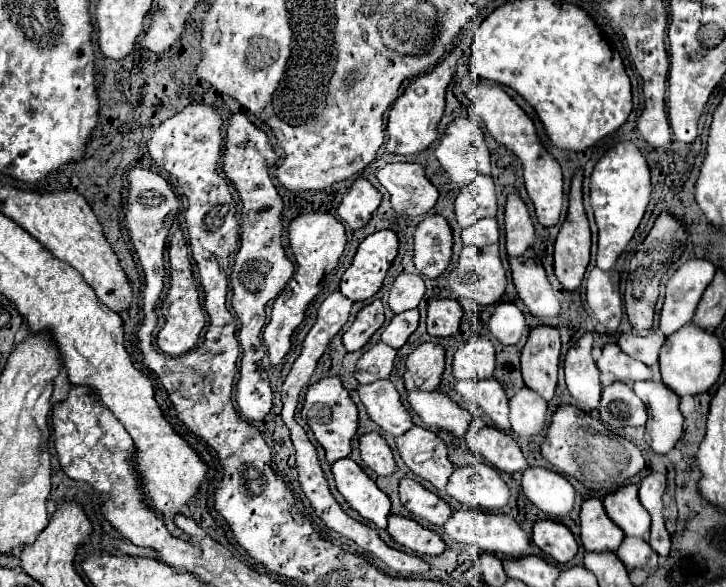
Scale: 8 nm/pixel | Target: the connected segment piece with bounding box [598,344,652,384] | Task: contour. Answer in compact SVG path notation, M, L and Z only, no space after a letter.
M606 344L602 348L602 356L598 360L598 368L600 368L600 372L610 372L616 380L628 382L628 384L652 378L650 368L644 366L642 362L630 358L628 354L624 354L618 348L618 344Z

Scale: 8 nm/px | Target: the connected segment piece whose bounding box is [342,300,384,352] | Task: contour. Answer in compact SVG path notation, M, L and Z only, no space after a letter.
M374 300L374 302L370 302L368 306L364 306L356 314L354 324L344 332L342 340L344 340L346 350L348 352L360 350L382 324L384 324L384 308L382 308L382 302L380 300Z

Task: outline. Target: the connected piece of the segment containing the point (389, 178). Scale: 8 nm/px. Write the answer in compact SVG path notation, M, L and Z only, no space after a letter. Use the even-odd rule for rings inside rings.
M414 162L386 164L378 170L378 182L388 190L392 208L406 216L428 214L438 200L438 190L426 178L424 168Z

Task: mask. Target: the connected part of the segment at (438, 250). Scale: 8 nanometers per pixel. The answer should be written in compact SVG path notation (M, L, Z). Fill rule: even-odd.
M428 214L414 232L414 264L420 274L438 278L452 262L452 230L446 218Z

